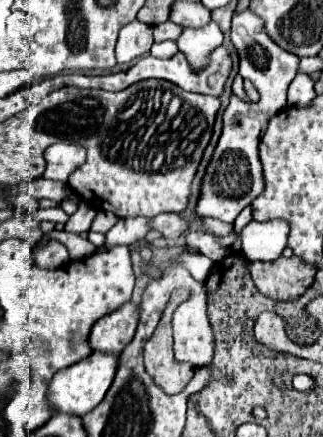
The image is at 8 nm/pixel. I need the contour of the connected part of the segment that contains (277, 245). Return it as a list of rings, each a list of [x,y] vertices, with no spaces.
[[[283,220],[271,222],[249,222],[241,232],[243,238],[243,256],[247,260],[277,260],[287,248],[289,226]]]

